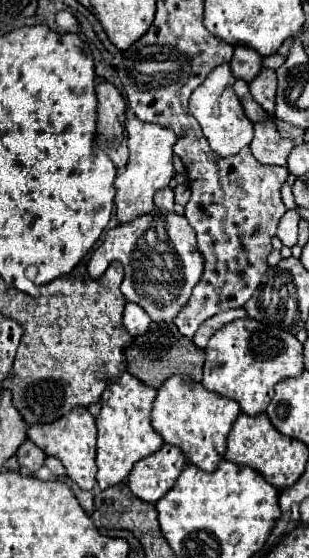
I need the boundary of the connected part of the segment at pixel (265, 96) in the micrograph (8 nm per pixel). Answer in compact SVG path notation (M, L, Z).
M262 68L262 74L258 74L250 82L252 98L268 112L274 114L274 96L276 96L276 72L270 68Z

